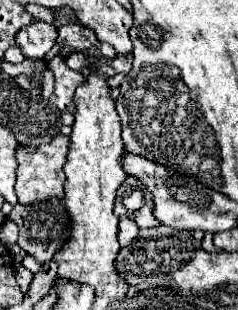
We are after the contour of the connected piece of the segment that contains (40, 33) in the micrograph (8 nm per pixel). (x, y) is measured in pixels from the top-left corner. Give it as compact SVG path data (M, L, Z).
M34 20L28 28L22 28L16 34L16 44L20 46L26 58L44 58L44 54L54 46L58 28L44 20Z

